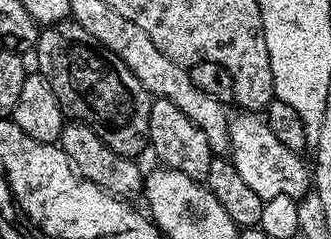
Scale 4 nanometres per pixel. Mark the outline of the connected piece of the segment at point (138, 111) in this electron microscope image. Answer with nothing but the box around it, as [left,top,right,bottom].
[37,20,152,159]

